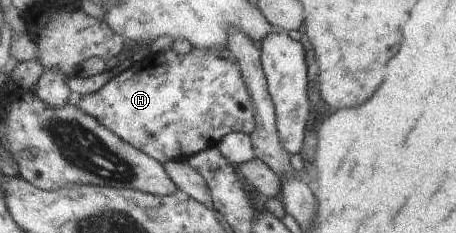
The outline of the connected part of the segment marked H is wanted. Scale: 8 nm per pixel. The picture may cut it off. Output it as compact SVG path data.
M192 47L185 54L172 49L153 53L135 65L121 67L120 74L100 90L82 96L78 107L98 118L123 141L163 163L216 147L230 133L251 135L258 128L250 87L228 49Z

